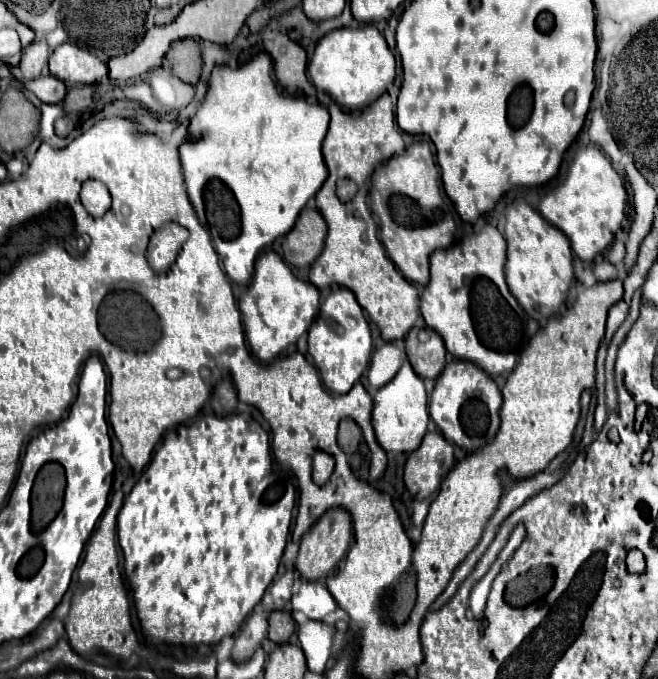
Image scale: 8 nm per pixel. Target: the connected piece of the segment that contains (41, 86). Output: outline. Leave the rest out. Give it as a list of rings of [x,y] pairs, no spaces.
[[[46,75],[46,77],[38,77],[36,81],[36,95],[40,101],[44,103],[60,103],[66,95],[66,85],[64,81]]]

